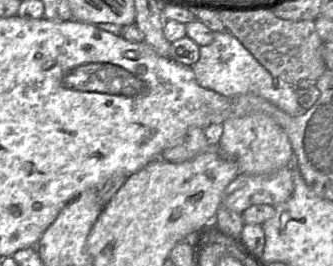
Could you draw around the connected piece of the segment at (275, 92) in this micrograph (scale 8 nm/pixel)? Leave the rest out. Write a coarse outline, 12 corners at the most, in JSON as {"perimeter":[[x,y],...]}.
{"perimeter":[[228,31],[191,67],[200,86],[251,93],[291,116],[296,88],[275,78]]}

